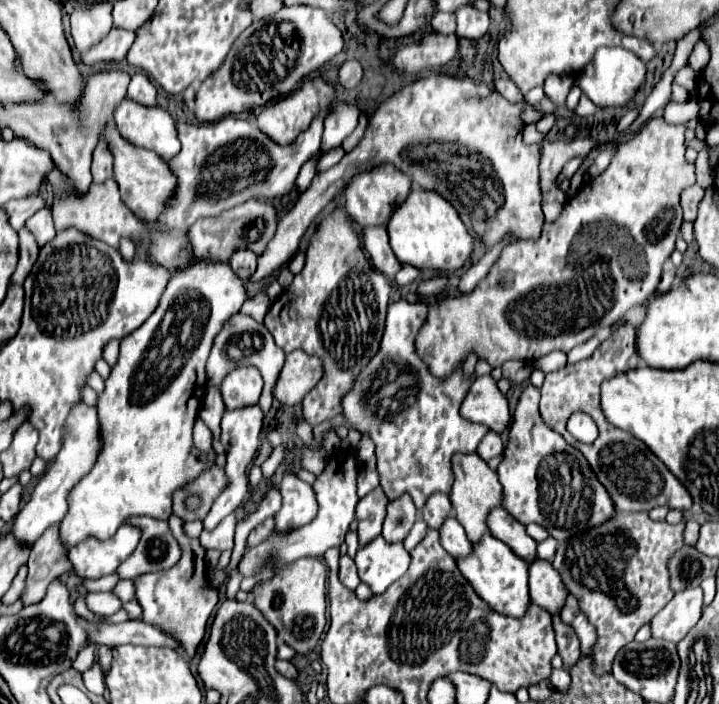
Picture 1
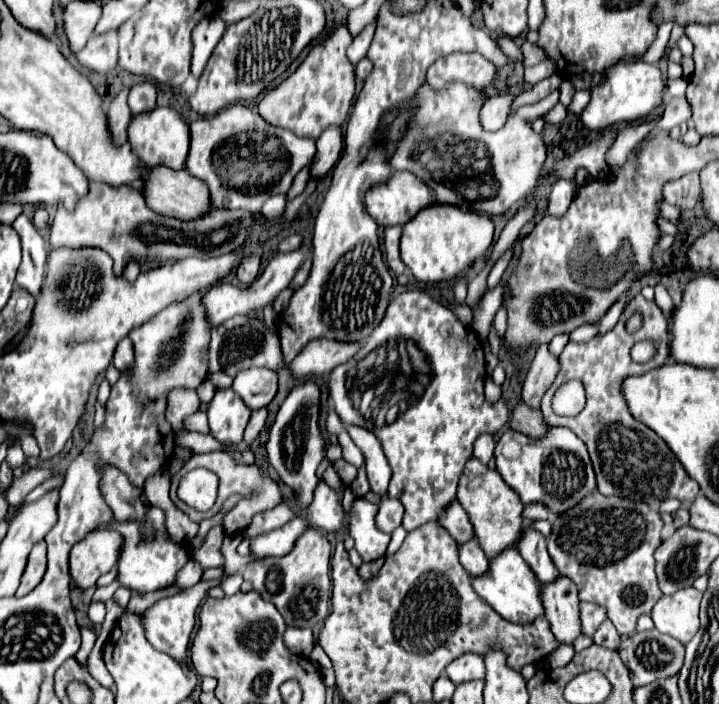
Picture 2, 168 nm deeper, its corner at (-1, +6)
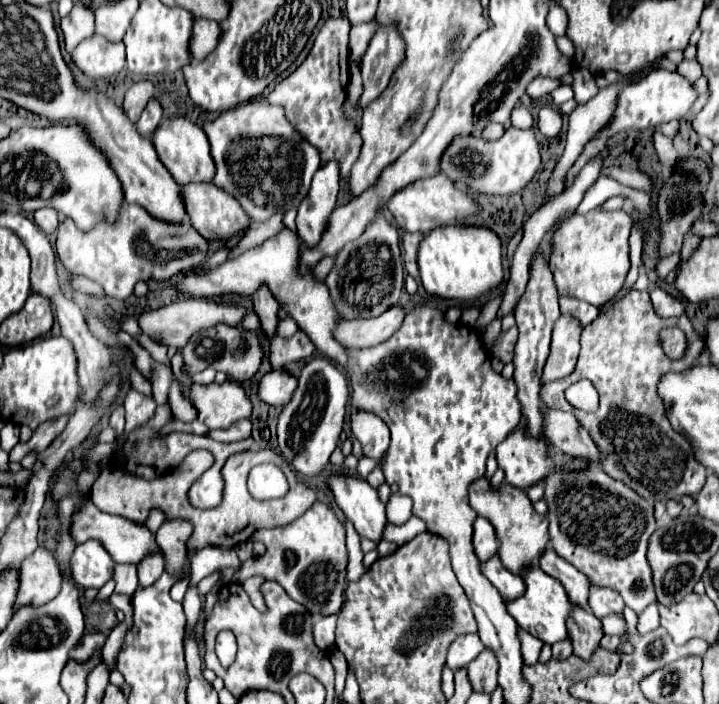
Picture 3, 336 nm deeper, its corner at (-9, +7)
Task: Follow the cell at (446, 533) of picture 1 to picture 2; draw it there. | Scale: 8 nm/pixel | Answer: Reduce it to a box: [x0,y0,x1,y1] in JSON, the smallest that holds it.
[460,541,490,577]

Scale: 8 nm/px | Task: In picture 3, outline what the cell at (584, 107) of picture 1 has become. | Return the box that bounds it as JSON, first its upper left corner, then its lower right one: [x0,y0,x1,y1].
[572,68,598,104]

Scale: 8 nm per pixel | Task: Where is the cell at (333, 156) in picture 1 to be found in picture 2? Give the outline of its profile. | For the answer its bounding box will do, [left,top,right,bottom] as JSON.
[287,167,308,201]

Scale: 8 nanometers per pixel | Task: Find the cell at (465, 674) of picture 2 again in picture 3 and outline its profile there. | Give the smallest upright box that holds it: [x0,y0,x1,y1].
[448,634,484,672]

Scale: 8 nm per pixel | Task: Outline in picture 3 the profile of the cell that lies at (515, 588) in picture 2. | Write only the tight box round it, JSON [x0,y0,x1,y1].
[504,564,572,644]

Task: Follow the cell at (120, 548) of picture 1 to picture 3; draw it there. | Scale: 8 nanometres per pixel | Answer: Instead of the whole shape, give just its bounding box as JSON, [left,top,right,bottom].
[72,540,114,588]

